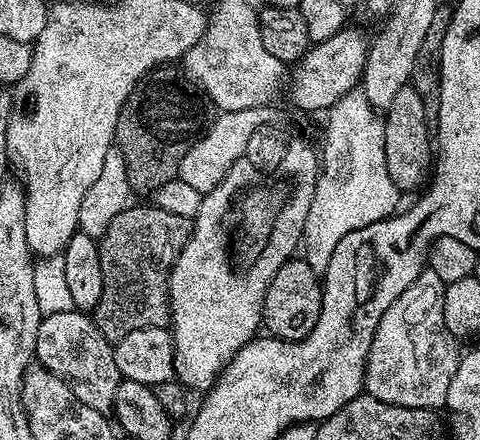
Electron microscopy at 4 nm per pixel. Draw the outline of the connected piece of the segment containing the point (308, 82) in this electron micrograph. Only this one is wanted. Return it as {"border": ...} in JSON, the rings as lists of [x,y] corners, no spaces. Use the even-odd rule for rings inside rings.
{"border":[[[346,27],[331,39],[316,42],[305,52],[305,56],[296,62],[291,69],[291,80],[287,85],[287,93],[293,96],[293,101],[301,109],[313,113],[316,109],[328,111],[343,95],[358,88],[362,84],[361,76],[365,70],[365,60],[369,54],[370,38],[365,38],[357,29]]]}

